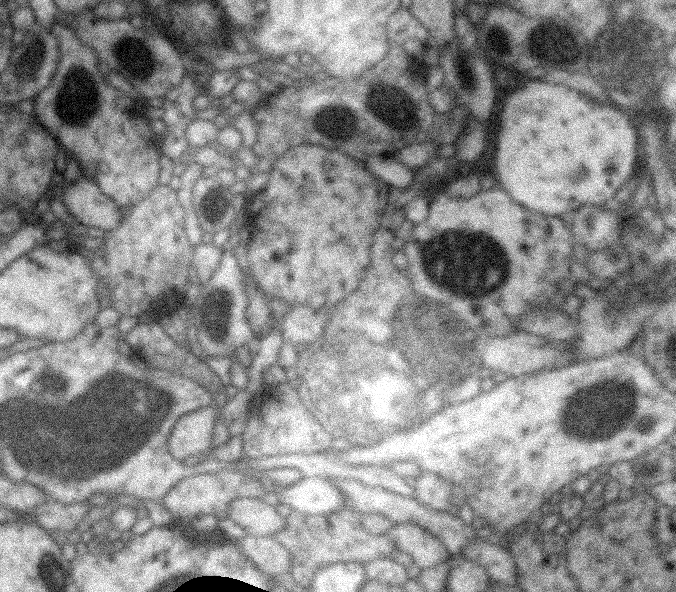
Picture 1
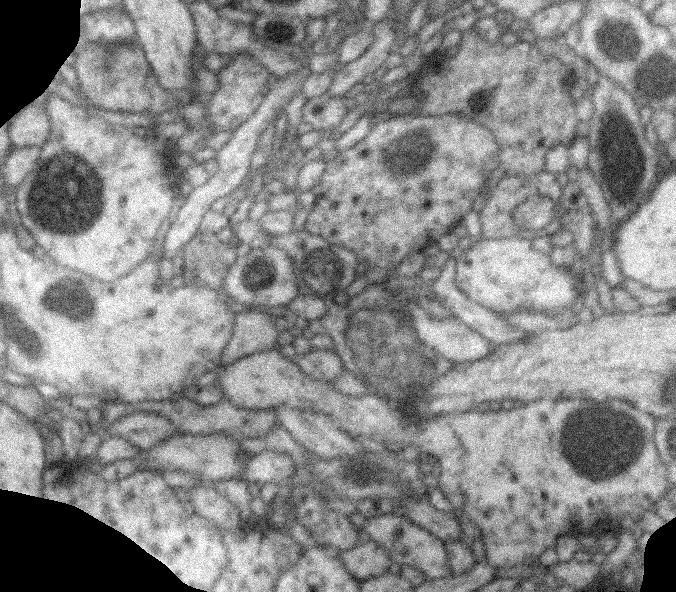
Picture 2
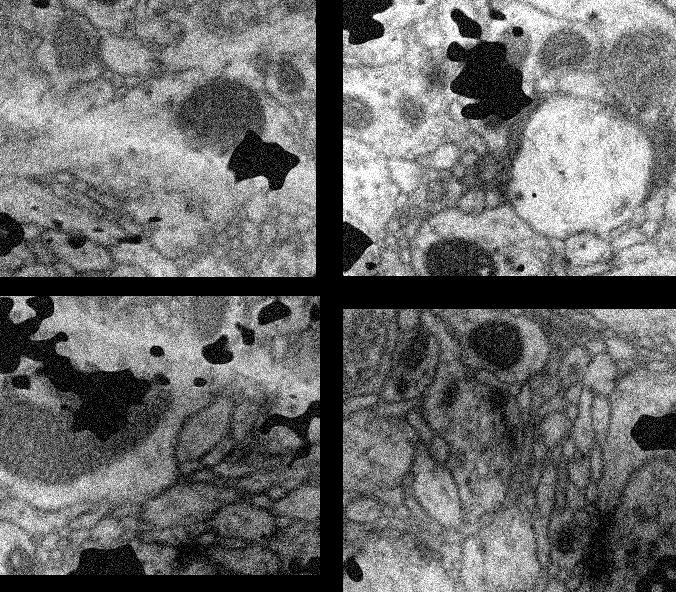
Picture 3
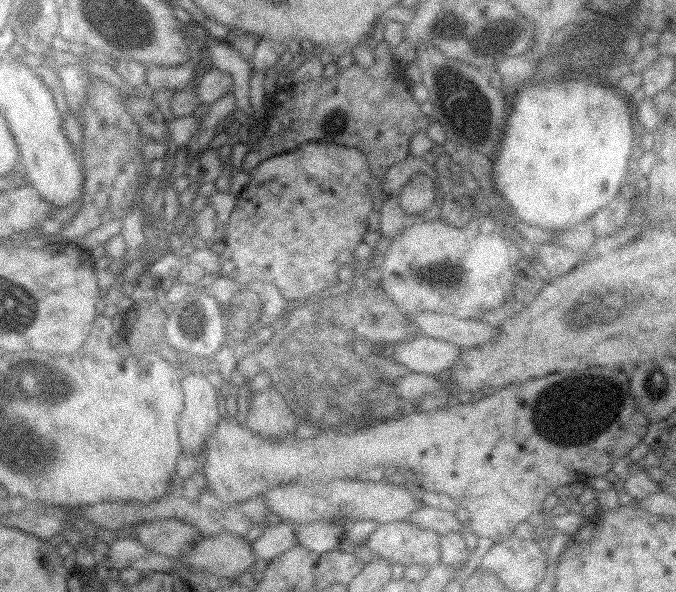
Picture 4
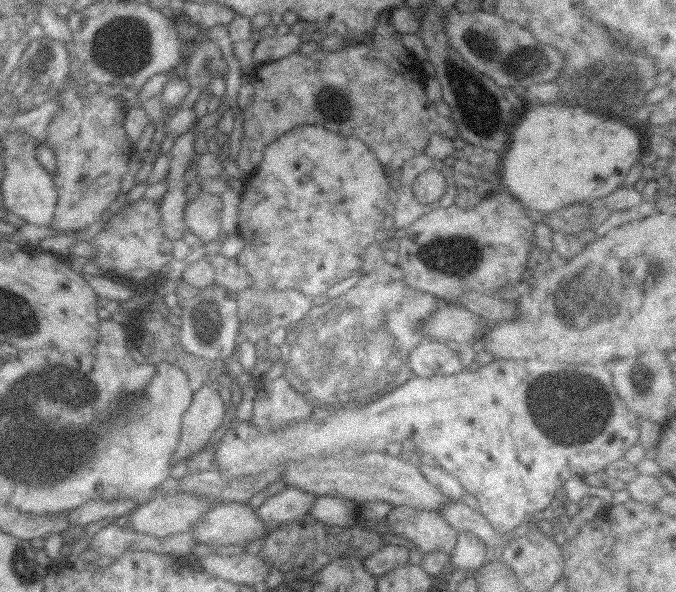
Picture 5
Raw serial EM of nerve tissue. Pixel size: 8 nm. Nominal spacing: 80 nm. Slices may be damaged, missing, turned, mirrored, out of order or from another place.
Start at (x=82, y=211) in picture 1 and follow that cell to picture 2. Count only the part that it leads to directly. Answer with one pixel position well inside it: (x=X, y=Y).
(x=164, y=24)

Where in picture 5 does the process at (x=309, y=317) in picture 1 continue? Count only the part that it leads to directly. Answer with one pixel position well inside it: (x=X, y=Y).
(x=263, y=313)

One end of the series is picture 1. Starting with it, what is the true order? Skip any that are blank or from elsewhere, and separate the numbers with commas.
1, 3, 5, 4, 2

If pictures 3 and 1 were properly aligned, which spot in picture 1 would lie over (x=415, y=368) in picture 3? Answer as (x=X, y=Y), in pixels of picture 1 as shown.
(x=32, y=68)

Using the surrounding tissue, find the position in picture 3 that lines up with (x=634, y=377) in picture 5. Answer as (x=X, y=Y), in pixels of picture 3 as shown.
(x=280, y=80)

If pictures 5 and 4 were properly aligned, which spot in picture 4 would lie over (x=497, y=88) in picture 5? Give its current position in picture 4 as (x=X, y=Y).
(x=480, y=72)

